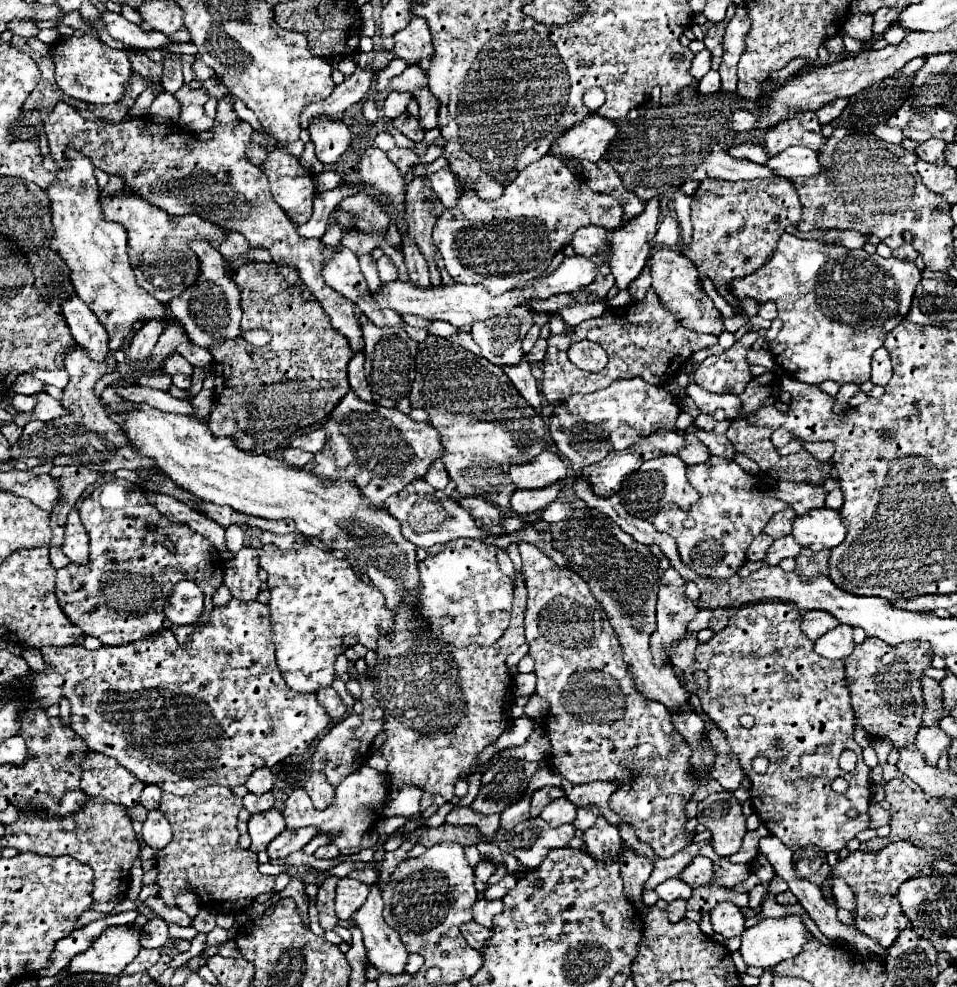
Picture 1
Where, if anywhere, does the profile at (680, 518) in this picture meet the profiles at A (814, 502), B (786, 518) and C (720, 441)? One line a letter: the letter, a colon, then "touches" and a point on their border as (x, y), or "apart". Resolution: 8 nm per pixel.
A: touches (779, 498)
B: touches (772, 517)
C: touches (722, 457)

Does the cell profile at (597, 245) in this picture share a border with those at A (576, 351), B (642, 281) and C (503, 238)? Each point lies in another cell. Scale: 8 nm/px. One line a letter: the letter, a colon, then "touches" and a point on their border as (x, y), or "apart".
A: apart
B: apart
C: touches (587, 226)

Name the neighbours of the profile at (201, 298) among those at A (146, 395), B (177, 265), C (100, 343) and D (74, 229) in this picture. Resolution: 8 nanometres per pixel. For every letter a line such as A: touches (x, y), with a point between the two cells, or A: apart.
A: apart
B: touches (199, 267)
C: apart
D: touches (169, 313)

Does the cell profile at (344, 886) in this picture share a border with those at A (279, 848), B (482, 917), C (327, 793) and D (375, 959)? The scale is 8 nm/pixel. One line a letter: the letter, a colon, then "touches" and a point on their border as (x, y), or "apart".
A: apart
B: apart
C: apart
D: touches (361, 904)

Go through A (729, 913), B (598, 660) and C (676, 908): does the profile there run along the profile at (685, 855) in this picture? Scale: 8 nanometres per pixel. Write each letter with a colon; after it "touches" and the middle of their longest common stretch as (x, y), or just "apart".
A: apart
B: touches (677, 852)
C: apart

